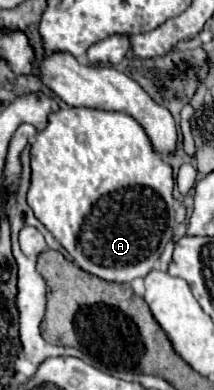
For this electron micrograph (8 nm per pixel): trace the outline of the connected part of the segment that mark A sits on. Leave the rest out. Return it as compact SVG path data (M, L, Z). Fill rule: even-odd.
M60 108L58 112L52 112L48 116L48 126L38 134L36 142L32 144L30 150L30 166L32 166L32 180L28 188L28 206L32 208L34 216L50 230L50 234L62 244L62 248L72 256L72 262L80 266L84 272L98 276L108 282L132 282L138 276L146 276L158 262L164 246L170 242L176 220L174 220L174 198L172 198L172 188L174 188L174 178L172 178L172 168L162 160L160 154L154 152L146 132L142 126L128 114L124 112L104 112L104 110L92 110L92 108Z

